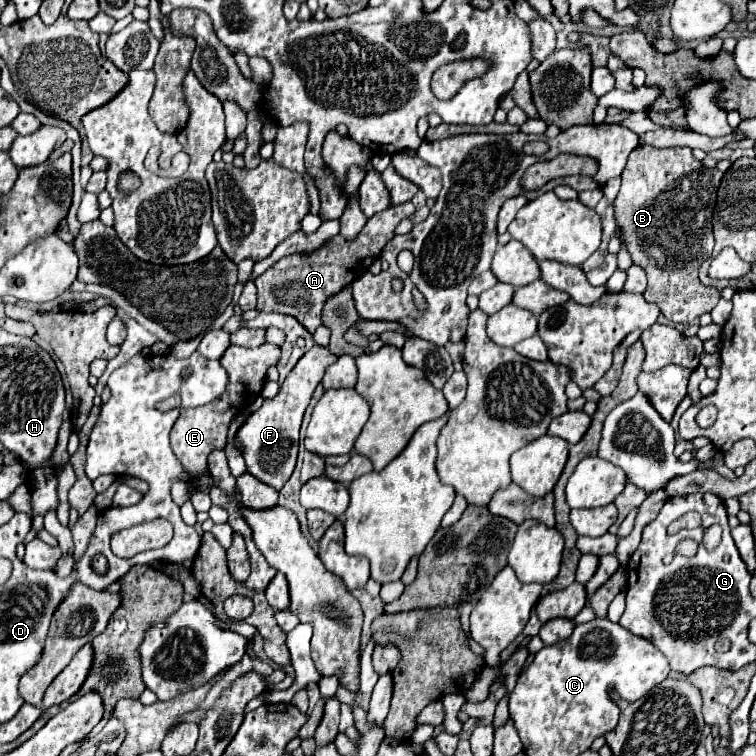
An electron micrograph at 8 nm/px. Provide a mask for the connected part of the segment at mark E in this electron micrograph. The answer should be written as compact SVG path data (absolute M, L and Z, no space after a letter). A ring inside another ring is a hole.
M263 344L257 348L229 346L225 350L225 354L221 356L221 366L229 374L229 384L225 392L219 396L219 400L209 402L207 406L183 410L171 430L171 448L175 456L181 460L183 468L187 468L189 472L203 472L203 468L207 468L207 456L215 448L225 448L231 420L261 394L267 368L277 366L279 358L281 358L281 348L273 344Z

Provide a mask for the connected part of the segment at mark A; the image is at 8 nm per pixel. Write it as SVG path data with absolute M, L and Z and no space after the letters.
M411 202L391 206L375 214L373 218L369 218L363 230L353 240L345 240L341 234L337 234L313 254L291 254L281 258L275 266L271 266L265 274L261 274L255 280L257 310L289 314L297 318L299 324L303 324L313 334L321 326L321 312L325 302L337 292L341 292L347 284L355 282L359 278L359 272L367 272L371 268L371 264L375 262L375 258L379 258L385 244L393 238L395 226L403 218L409 218L413 212L415 212L415 206Z

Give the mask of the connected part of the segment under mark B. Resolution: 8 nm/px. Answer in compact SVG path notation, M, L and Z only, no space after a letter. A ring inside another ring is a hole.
M639 146L631 152L625 170L623 184L615 198L615 222L619 228L619 238L623 238L627 252L633 264L641 266L647 272L649 286L645 292L645 300L653 302L661 308L663 316L677 324L691 324L705 312L711 312L721 298L721 292L711 286L703 286L699 282L697 270L701 262L713 252L713 228L711 228L711 212L717 200L717 188L721 184L723 174L719 170L705 168L699 160L693 158L691 148L653 148Z

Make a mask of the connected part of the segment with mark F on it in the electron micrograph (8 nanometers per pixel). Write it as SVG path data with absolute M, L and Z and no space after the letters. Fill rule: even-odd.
M313 346L289 372L287 380L283 382L279 394L273 400L265 400L263 406L247 418L247 422L239 428L237 436L245 444L245 464L249 474L253 474L263 484L273 486L275 490L281 490L283 484L291 478L295 462L297 462L297 448L299 448L299 426L303 420L303 412L309 406L309 400L321 382L327 366L331 366L337 360L335 354L329 352L329 348Z

